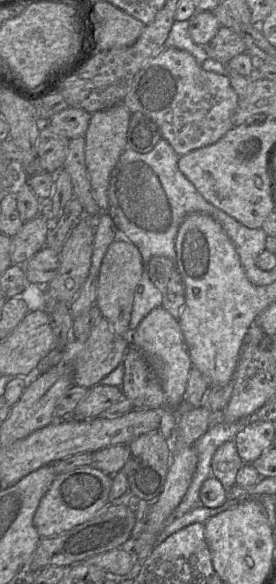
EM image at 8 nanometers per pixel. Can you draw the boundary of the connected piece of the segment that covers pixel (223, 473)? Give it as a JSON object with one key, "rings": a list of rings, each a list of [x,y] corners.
{"rings":[[[229,440],[218,447],[211,459],[212,477],[216,478],[229,493],[243,464],[234,441]]]}

